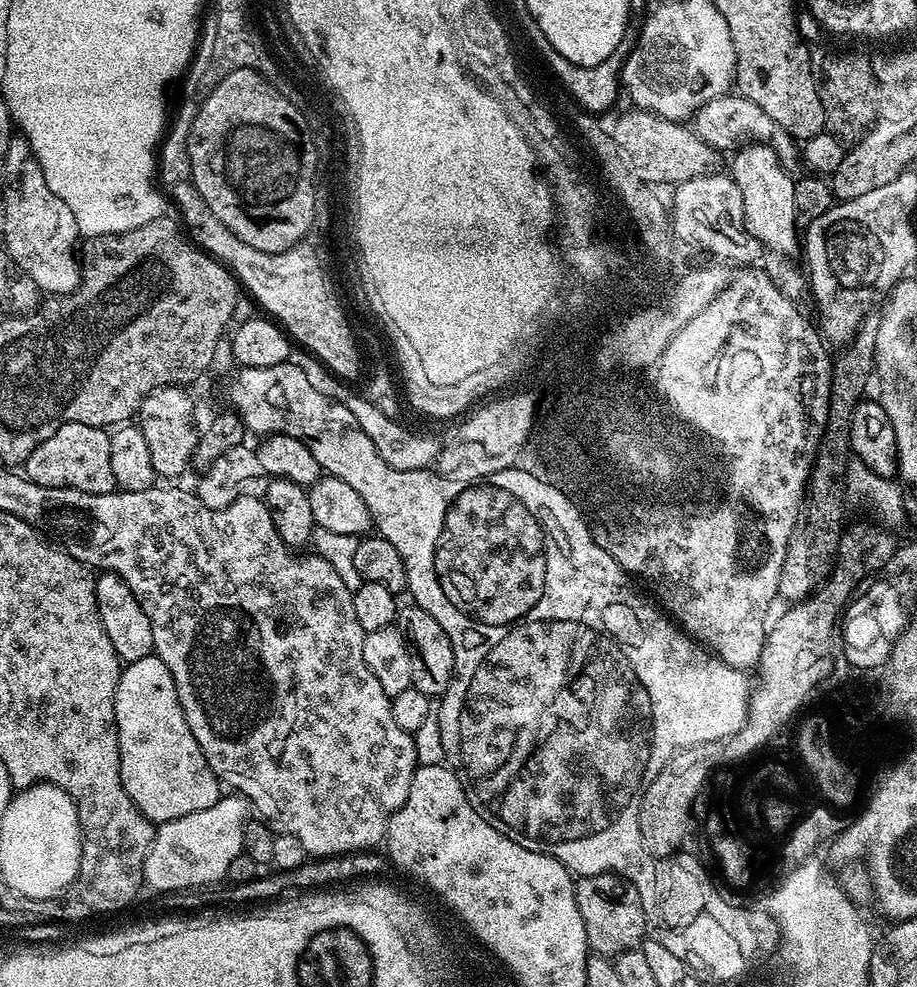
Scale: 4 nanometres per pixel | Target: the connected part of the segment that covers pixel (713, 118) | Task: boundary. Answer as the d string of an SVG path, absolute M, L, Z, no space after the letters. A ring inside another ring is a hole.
M739 94L719 96L706 102L706 106L702 106L697 110L696 115L691 117L690 124L698 138L715 150L723 150L722 148L739 150L749 142L768 144L780 159L781 164L789 170L795 169L796 159L799 161L802 156L795 136L782 130L778 126L778 122L774 122L774 118L770 118L770 114L766 114L766 110L762 110L762 106L754 106L754 102L750 102L750 98Z

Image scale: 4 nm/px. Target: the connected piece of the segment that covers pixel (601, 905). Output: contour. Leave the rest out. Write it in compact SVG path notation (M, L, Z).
M615 872L579 877L576 880L576 901L578 912L582 914L582 926L586 926L589 949L595 955L615 958L643 945L646 939L644 931L650 927L650 921L644 913L642 898L631 880Z

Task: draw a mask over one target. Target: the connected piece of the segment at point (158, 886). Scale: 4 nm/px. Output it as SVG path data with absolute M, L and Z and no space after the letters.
M224 794L218 802L214 802L214 806L208 807L206 810L198 810L194 814L186 814L182 818L174 818L168 820L156 828L156 833L152 839L150 850L146 854L146 862L144 863L144 884L147 887L152 887L156 894L163 894L166 892L173 892L174 890L182 890L183 888L197 888L203 884L211 884L213 886L219 885L219 880L222 881L227 877L230 870L230 862L234 862L234 858L238 858L244 851L244 826L250 819L250 805L243 796L239 794Z

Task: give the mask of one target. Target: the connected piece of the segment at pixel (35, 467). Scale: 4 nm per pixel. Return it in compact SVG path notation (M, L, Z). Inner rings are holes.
M63 424L46 438L26 458L23 475L38 482L38 486L86 490L86 494L106 494L117 491L114 469L110 467L111 435L105 429L85 424Z

